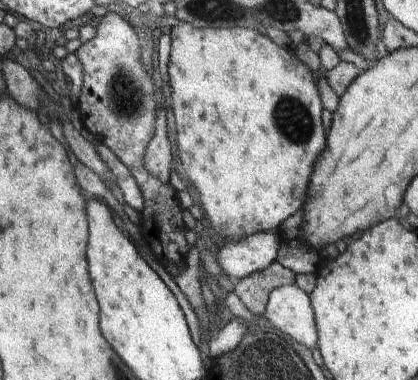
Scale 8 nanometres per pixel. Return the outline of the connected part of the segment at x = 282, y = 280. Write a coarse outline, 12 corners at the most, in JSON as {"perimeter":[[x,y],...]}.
{"perimeter":[[279,262],[241,278],[234,292],[253,314],[264,316],[269,294],[295,285]]}

